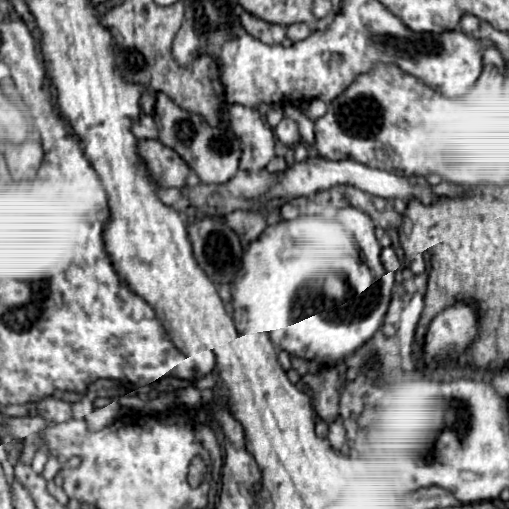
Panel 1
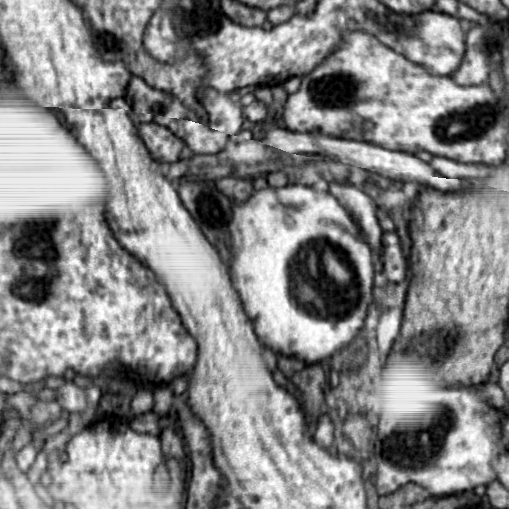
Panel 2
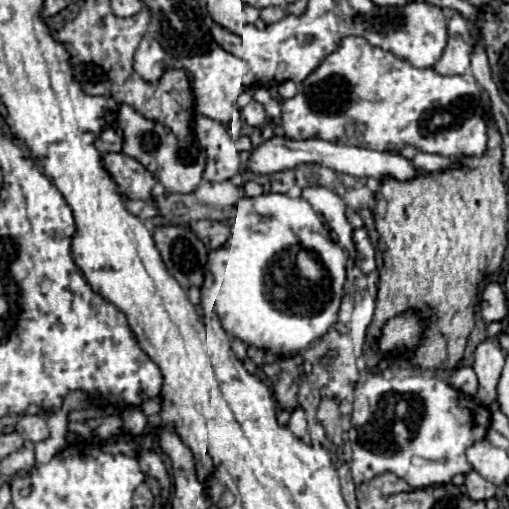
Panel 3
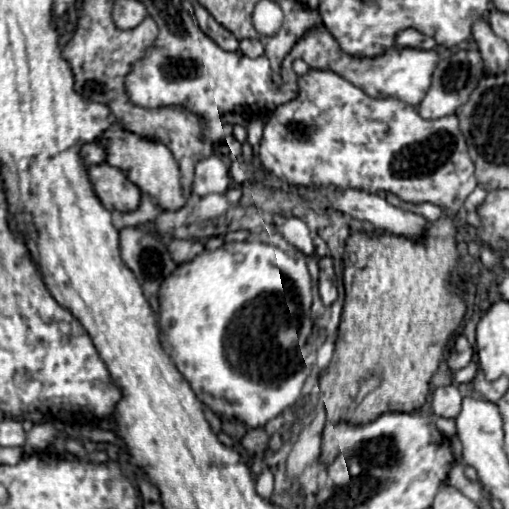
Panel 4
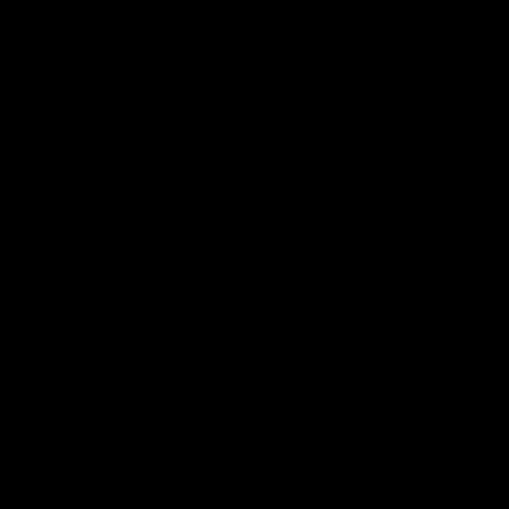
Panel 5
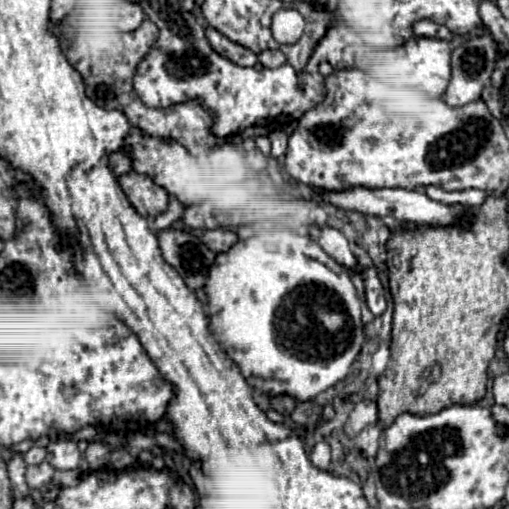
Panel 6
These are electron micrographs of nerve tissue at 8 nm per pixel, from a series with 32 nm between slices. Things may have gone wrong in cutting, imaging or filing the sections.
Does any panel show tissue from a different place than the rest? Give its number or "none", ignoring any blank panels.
none

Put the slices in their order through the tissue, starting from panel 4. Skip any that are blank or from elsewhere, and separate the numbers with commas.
4, 6, 2, 3, 1

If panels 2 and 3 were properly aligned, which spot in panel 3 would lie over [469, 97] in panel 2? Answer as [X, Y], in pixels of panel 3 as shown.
[452, 87]

